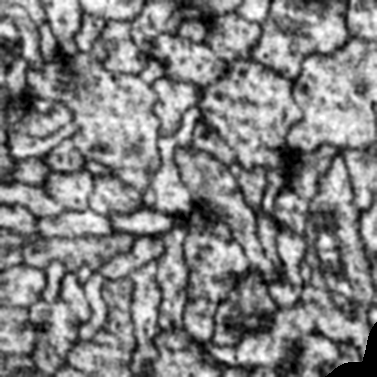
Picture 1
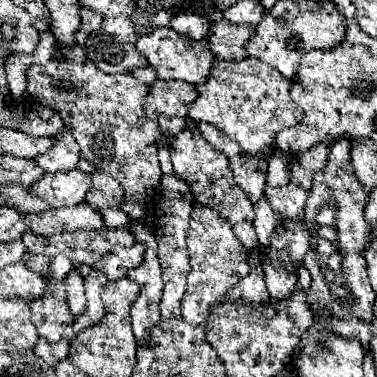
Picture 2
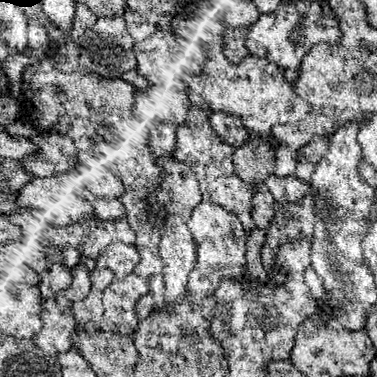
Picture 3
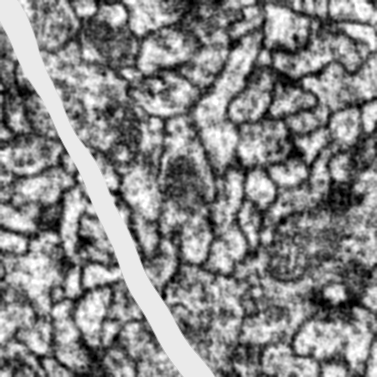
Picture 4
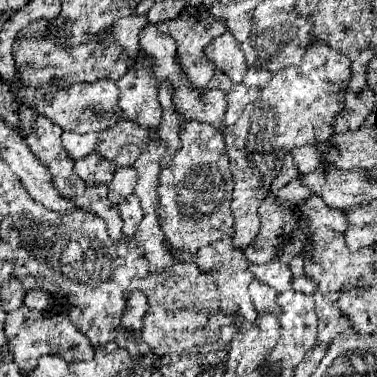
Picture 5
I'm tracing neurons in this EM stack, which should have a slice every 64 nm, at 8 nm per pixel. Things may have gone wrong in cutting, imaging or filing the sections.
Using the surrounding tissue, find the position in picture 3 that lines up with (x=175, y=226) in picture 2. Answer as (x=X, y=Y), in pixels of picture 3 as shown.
(x=178, y=222)

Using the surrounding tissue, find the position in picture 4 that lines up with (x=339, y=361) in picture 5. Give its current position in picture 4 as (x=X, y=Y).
(x=25, y=369)

